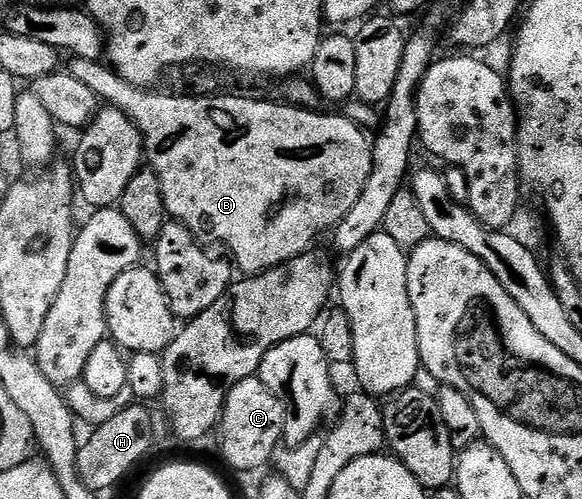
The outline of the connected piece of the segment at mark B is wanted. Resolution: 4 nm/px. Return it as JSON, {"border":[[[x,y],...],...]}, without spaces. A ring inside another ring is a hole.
{"border":[[[77,57],[70,59],[71,66],[69,72],[81,84],[89,84],[89,92],[93,92],[99,98],[100,103],[108,107],[115,107],[124,113],[125,116],[140,130],[145,148],[145,162],[150,169],[157,172],[157,180],[161,180],[161,192],[163,193],[163,203],[168,215],[176,223],[182,224],[196,235],[208,234],[211,238],[216,238],[219,242],[227,245],[230,261],[236,267],[239,266],[247,276],[263,274],[274,266],[282,266],[284,262],[293,260],[301,254],[308,253],[315,242],[318,234],[330,231],[339,225],[339,222],[357,204],[361,192],[371,175],[371,152],[372,143],[367,142],[364,127],[356,122],[350,122],[342,113],[323,114],[319,110],[304,110],[302,106],[293,106],[279,102],[258,102],[255,98],[219,98],[220,96],[183,96],[178,98],[175,94],[155,94],[154,89],[134,86],[126,82],[116,70],[102,61],[81,60]]]}

